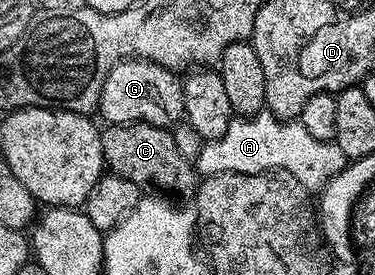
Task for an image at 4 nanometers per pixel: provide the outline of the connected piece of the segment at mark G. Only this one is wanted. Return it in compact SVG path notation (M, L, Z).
M118 61L101 87L97 113L104 117L107 125L134 125L136 121L143 121L162 129L174 127L184 120L183 82L172 70L152 61Z

